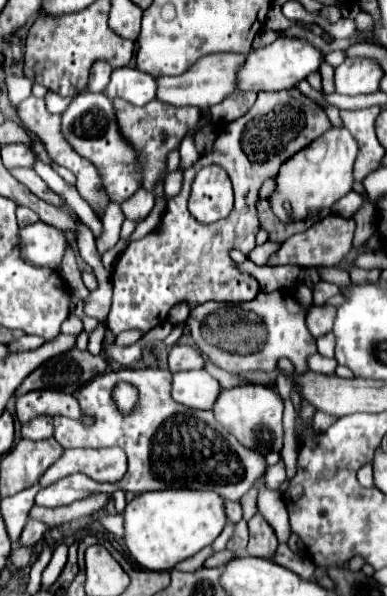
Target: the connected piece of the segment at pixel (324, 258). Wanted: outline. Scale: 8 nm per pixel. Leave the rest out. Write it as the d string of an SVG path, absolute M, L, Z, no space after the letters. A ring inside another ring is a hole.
M327 215L323 219L319 219L317 223L313 223L307 231L303 233L295 233L293 237L289 237L275 255L271 255L267 265L285 265L285 263L293 263L299 267L317 267L317 265L325 265L325 267L333 267L337 265L353 247L353 231L355 231L355 221L353 219L345 219L341 215Z

